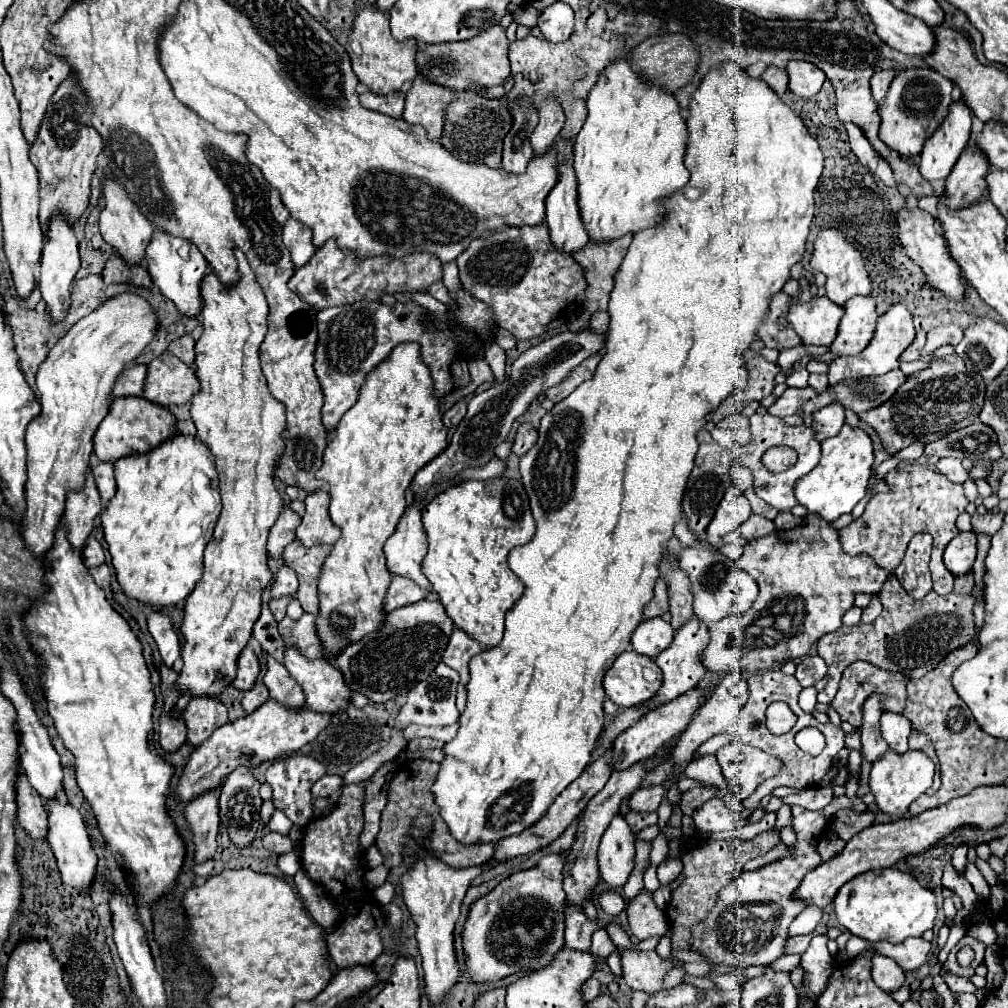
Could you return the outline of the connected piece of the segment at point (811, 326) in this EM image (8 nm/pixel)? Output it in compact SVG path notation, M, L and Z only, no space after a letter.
M828 296L810 302L796 302L790 306L788 320L804 344L830 346L838 332L844 308L830 302Z

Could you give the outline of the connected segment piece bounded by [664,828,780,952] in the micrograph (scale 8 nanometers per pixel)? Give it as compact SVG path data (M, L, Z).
M770 828L758 836L754 836L752 840L718 840L718 842L708 842L708 844L700 844L694 850L686 852L682 856L684 862L684 882L672 892L672 900L666 906L666 918L668 918L668 926L670 926L670 940L672 940L672 952L676 950L688 950L690 948L690 940L688 940L688 932L694 924L700 924L710 908L716 904L718 900L718 892L722 888L726 888L726 884L730 884L730 880L738 878L742 874L742 868L746 862L750 862L752 858L764 856L766 852L770 852L770 848L774 848L780 842L780 830L778 828Z

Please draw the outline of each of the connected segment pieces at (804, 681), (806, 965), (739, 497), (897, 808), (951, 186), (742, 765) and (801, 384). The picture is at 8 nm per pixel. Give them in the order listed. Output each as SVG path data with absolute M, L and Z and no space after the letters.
M806 656L798 662L798 670L794 676L804 688L814 686L826 676L826 662L820 656Z
M818 934L812 938L808 950L802 954L802 968L804 968L804 984L806 990L810 992L822 992L828 984L830 972L834 970L834 962L832 956L826 948L828 936L826 934Z
M730 486L716 508L712 522L706 528L706 538L718 540L730 532L736 532L738 526L750 518L750 514L752 514L750 502L746 500L744 492L738 490L736 486Z
M886 750L882 754L882 760L872 764L870 792L876 796L878 808L882 812L886 812L890 816L896 816L896 818L904 818L904 814L908 812L908 806L932 786L934 772L936 772L934 762L922 750L908 750L902 756L898 756L896 752Z
M966 148L958 158L954 170L946 178L946 194L952 198L950 208L968 206L972 200L978 200L986 192L986 174L988 162L980 150Z
M730 742L722 746L716 752L716 758L736 798L750 796L756 790L756 786L776 776L782 768L782 762L778 762L776 756L770 756L742 742Z
M804 356L804 358L798 360L794 365L794 372L786 379L786 384L794 385L797 388L804 388L808 385L809 372L806 369L806 365L810 361L810 356Z

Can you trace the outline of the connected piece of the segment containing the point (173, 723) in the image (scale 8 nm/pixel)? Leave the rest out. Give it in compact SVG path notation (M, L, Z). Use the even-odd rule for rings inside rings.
M162 716L160 718L160 744L164 750L174 752L186 742L186 722L182 716Z

